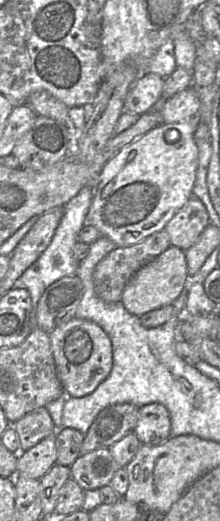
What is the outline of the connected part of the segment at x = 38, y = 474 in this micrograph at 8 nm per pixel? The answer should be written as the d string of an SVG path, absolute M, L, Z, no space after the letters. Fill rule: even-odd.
M53 435L18 454L17 475L41 480L56 463L56 435Z

